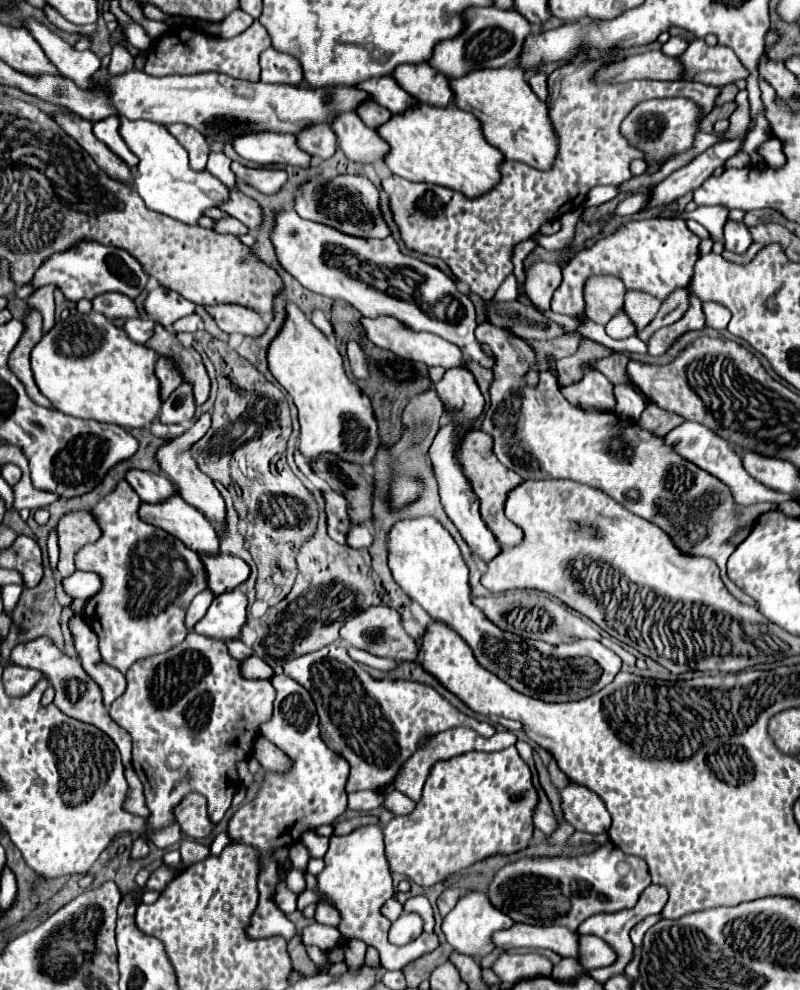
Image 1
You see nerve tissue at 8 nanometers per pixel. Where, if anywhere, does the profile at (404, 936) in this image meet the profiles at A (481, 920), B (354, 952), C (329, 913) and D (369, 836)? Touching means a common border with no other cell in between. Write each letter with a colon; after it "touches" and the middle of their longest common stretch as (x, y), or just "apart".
A: apart
B: apart
C: apart
D: touches (397, 944)

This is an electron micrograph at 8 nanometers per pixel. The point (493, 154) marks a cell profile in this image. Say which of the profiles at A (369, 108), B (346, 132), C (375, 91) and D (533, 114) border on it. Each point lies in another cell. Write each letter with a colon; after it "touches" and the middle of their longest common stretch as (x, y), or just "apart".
A: touches (385, 122)
B: touches (386, 142)
C: touches (404, 109)
D: touches (481, 128)

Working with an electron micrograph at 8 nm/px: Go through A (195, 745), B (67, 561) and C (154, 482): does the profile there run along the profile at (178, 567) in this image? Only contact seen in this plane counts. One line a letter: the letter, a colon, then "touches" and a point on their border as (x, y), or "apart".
A: touches (158, 654)
B: touches (90, 543)
C: touches (133, 490)

